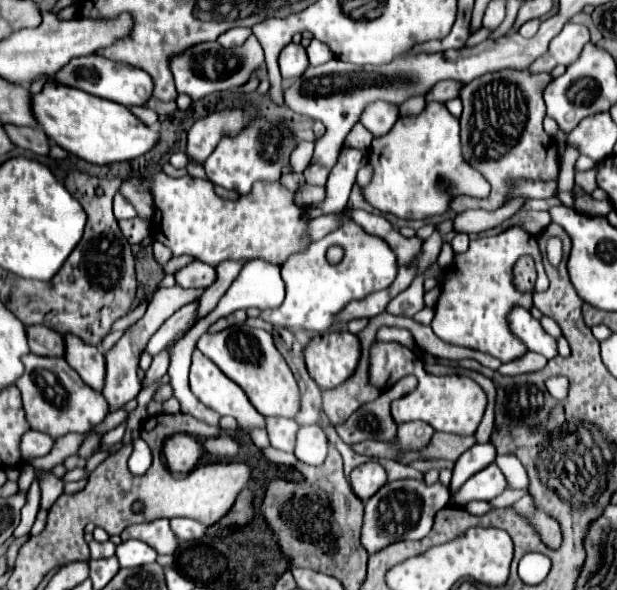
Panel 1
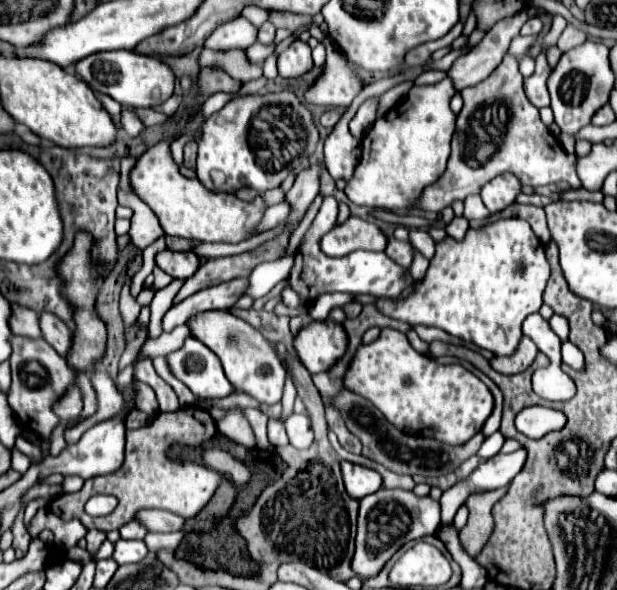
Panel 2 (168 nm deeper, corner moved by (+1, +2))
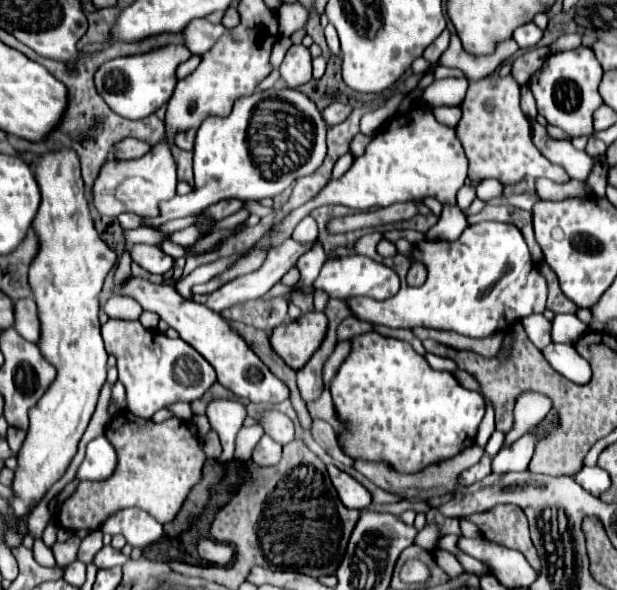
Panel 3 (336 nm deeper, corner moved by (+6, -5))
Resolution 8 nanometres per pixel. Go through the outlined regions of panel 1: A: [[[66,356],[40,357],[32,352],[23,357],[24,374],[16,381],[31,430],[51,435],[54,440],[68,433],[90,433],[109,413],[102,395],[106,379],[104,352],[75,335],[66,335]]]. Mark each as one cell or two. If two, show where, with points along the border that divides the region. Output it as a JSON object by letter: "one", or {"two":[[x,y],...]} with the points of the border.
{"A":{"two":[[65,358],[90,387],[100,392]]}}

